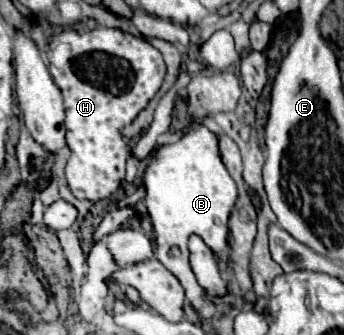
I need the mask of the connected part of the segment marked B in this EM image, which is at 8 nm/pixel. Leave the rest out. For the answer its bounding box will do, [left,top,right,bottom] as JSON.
[143,124,237,318]

